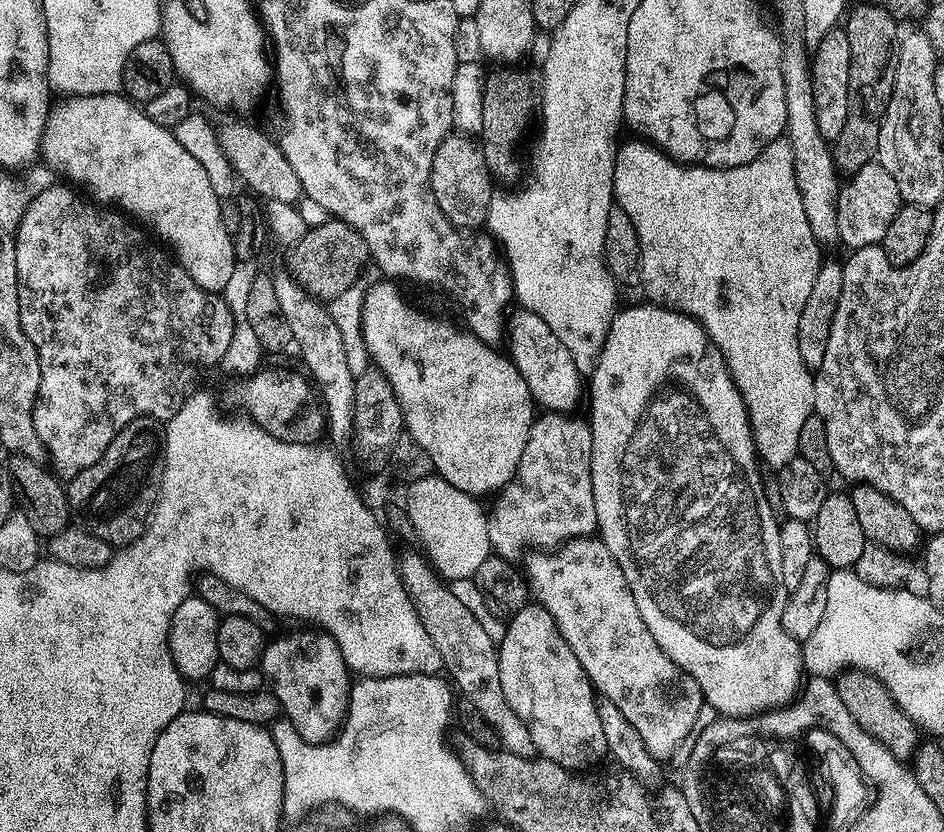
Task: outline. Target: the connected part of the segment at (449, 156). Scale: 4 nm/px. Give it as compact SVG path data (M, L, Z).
M449 134L434 154L434 162L428 179L436 205L444 217L458 230L476 228L488 219L490 198L494 195L494 177L488 171L477 141L463 134Z

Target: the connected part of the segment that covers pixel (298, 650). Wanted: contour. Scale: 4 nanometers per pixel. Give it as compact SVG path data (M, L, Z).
M312 626L305 628L305 632L288 632L277 640L269 639L258 667L294 730L303 740L323 743L340 730L347 715L350 673L338 642L328 632Z

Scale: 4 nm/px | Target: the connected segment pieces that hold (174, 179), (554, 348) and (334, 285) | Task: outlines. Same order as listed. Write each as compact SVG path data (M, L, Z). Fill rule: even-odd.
M111 92L110 94L102 94L101 96L75 96L73 98L61 99L49 111L48 121L44 127L44 137L40 139L40 151L42 153L43 163L47 167L63 177L65 181L71 182L73 185L81 184L81 186L76 186L83 189L95 203L101 206L111 206L113 209L127 214L133 221L147 226L153 233L156 231L161 236L159 239L169 249L176 248L176 252L174 251L175 259L188 271L190 278L194 278L194 282L198 282L198 286L202 286L202 290L217 294L223 293L226 282L229 281L230 274L234 273L234 268L237 264L234 246L232 245L233 233L228 232L226 226L222 226L222 222L220 221L221 197L214 194L214 186L210 186L210 178L206 178L206 170L202 170L202 162L198 162L198 158L194 158L194 154L190 154L186 151L186 146L182 146L182 142L178 142L175 131L158 126L158 122L150 122L150 118L146 118L143 107L137 106L123 94Z
M517 307L515 311L516 313L512 317L509 315L506 320L508 359L512 361L518 374L522 374L522 382L526 382L533 401L539 407L541 404L541 409L549 412L571 413L575 409L572 407L580 400L580 392L582 396L582 384L580 388L582 374L577 371L562 342L558 342L550 326L546 326L546 322L538 318L538 314L521 307Z
M328 218L325 224L309 227L308 233L302 238L302 242L291 245L288 256L287 271L301 284L305 290L315 296L321 302L330 302L350 290L356 280L361 279L364 263L369 263L368 247L358 234L356 228L352 228L346 222L335 218Z

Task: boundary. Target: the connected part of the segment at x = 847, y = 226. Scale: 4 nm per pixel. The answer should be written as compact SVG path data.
M873 162L862 166L841 183L840 192L837 194L836 218L839 243L845 244L845 249L848 250L865 248L871 244L883 245L886 230L890 230L890 222L894 222L901 207L898 186L894 186L894 178L886 174L881 164Z

